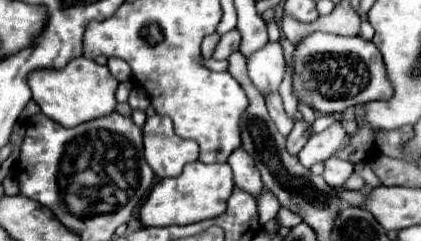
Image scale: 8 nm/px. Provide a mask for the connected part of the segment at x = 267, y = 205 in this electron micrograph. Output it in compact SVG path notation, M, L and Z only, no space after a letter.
M267 189L262 190L262 194L257 200L257 206L261 225L274 218L281 208L277 198Z

